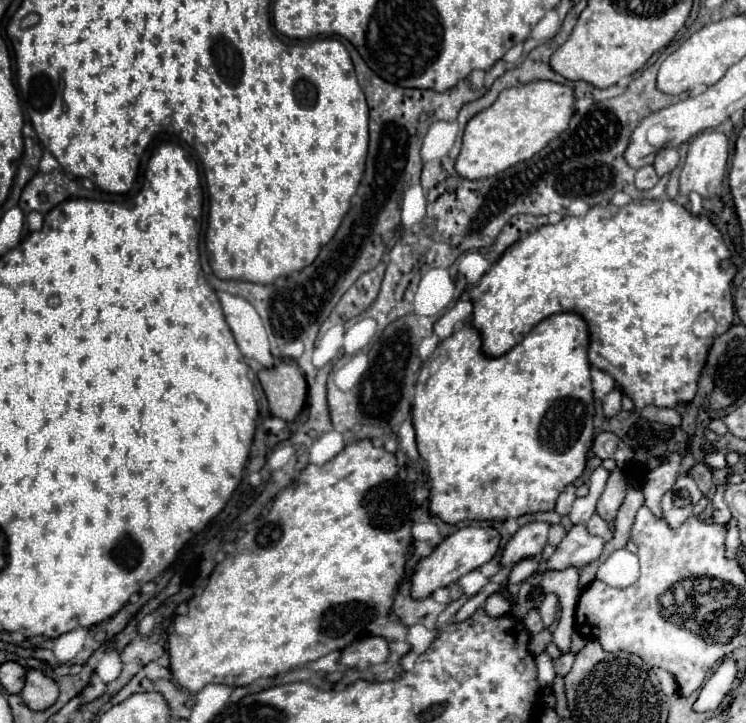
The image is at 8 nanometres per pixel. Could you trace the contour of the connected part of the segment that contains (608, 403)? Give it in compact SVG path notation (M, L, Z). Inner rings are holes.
M614 388L610 394L604 396L602 400L602 408L604 408L604 414L606 416L616 416L622 408L620 408L620 402L622 402L622 392L618 388Z

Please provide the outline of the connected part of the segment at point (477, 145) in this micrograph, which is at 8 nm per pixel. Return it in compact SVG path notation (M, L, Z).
M536 80L504 90L490 108L478 112L466 124L456 172L468 180L480 180L532 158L568 128L568 122L576 112L574 104L574 88L550 80Z

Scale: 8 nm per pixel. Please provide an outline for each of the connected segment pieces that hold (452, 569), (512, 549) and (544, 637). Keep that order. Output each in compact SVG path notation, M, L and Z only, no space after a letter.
M482 526L460 528L458 532L448 536L442 544L438 544L428 558L420 560L420 564L416 566L414 576L412 576L412 596L428 598L428 596L432 596L434 590L438 590L442 586L450 586L464 574L484 566L486 562L490 562L496 556L496 552L500 548L500 538L502 536L496 528L482 528Z
M546 522L524 524L512 536L512 540L506 544L506 548L502 552L502 566L512 568L516 562L520 562L524 558L534 558L534 556L542 554L544 546L548 544L548 528L550 528L550 524L546 524Z
M544 628L540 634L536 634L536 636L532 636L530 638L530 652L534 654L534 656L538 656L538 654L542 654L544 650L546 650L546 646L552 642L552 632L548 630L548 628Z

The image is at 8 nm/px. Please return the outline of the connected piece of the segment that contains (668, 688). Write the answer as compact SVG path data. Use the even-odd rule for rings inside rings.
M654 668L654 674L658 676L658 682L660 682L664 694L670 696L670 694L676 692L676 680L674 680L674 676L670 672L666 672L662 668Z

